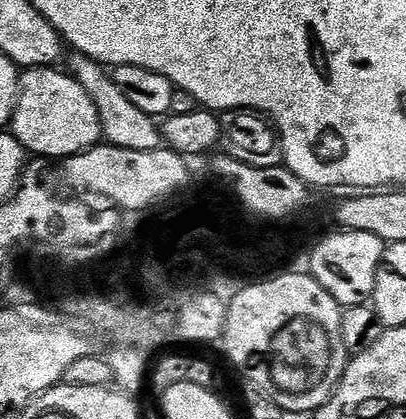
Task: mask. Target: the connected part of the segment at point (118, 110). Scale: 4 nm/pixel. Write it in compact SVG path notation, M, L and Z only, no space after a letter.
M72 51L65 60L69 75L75 79L89 94L93 106L97 106L97 114L103 131L102 139L106 143L125 150L157 150L161 147L161 128L156 117L145 114L138 106L133 106L125 94L121 94L121 86L117 86L114 75L98 60L89 58L84 52Z

